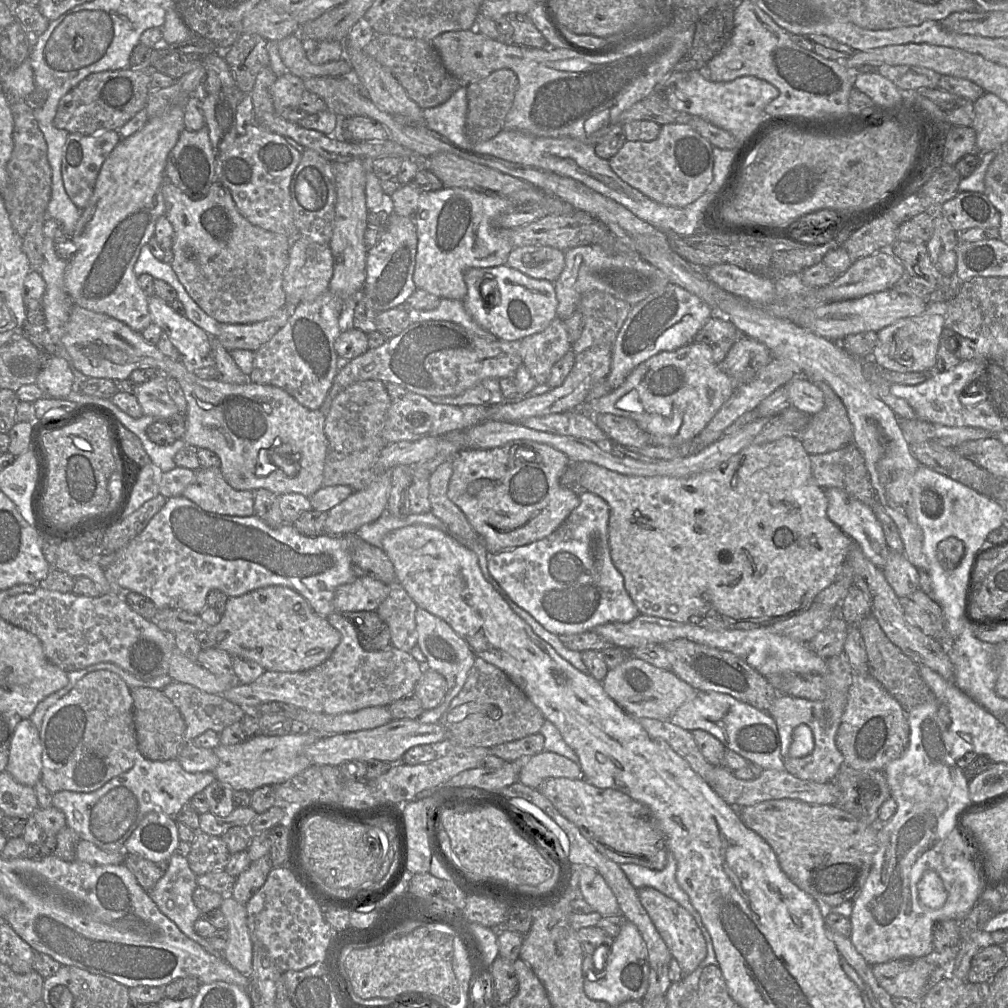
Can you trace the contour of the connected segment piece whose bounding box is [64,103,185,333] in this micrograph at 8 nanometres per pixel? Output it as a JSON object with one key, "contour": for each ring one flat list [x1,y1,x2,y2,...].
{"contour":[[185,103,170,106,127,138,104,161,88,205,81,210,71,234,77,250,67,261,65,288,74,305,105,314,141,333,151,323,148,296,138,283,134,265,141,248,154,235,157,219,165,215,162,186,169,152,184,125]]}

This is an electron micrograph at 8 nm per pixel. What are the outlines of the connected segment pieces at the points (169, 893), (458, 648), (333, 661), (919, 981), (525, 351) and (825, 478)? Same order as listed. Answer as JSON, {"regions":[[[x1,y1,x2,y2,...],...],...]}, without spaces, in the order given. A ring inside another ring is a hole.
{"regions":[[[174,853,168,860,168,869,165,875,156,883,151,891,148,892,149,897,154,901,159,910,189,939,199,944,208,953,214,956,222,956,222,952,215,950,208,939,202,938,194,930,195,922,201,917,202,912,193,902,193,892,197,887,197,875,195,875,188,865,188,859,177,853]],[[418,608,415,612,417,646,426,658,426,668,430,668,444,676,447,682,447,692,442,702,435,708,424,710,418,717,423,723,438,723,441,716,449,707,451,701,463,688,468,673,473,666,476,655,469,644,461,638,449,624,441,618]],[[335,611,326,618,341,635,338,646,326,661,300,672,266,670,254,682,233,686,222,696,246,710,255,710,265,702,280,701,312,712,336,715,370,706,389,706,412,695,424,665,409,652,393,646,366,651,358,641,354,625,342,613]],[[924,957,901,958,873,965,872,971,891,997,920,1001,928,990,932,965]],[[560,318,545,330,520,340,520,345,523,364,538,385,547,383,553,365,572,350,564,320]],[[851,442,838,450,810,455,812,474,822,488,839,488,869,507,878,503,865,460]]]}

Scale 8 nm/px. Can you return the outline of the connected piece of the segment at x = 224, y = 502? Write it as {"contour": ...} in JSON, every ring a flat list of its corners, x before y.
{"contour":[[200,467,196,470,195,481,185,488,183,496,208,512,238,517,247,517,255,514,254,491,233,489,223,478,219,467]]}

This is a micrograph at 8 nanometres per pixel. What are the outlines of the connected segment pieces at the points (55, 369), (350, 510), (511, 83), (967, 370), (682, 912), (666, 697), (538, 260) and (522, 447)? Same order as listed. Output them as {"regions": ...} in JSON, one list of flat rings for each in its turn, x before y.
{"regions":[[[52,356,47,362,46,366,41,369,37,375,36,385,43,392,43,397,53,399,66,399,72,390,74,383,74,375,69,363,62,357]],[[385,471,367,488,354,491,328,511,324,533,346,536,362,525,376,521,387,511,391,489,391,471]],[[509,69,497,70,467,86,468,109,465,135,471,143,478,144,490,140,504,129,504,122,512,107,517,88,518,77]],[[963,360,954,368,935,373,929,379,916,385,891,384,892,395,902,398,914,410,917,419,948,427,975,427,993,434,1003,431,1000,418,987,399,986,386,981,392,972,388,972,373,977,370,977,360]],[[643,887,637,890,641,904,666,943,671,956,679,963,683,975,689,975,701,964,707,955,706,941,695,919,678,902,660,891,651,887]],[[633,656,615,668,609,669,602,685,608,696,634,718,666,721,679,707,699,693,671,670,658,668]],[[538,245,516,247,508,255,505,265,534,279,554,283,564,269,565,251]],[[516,440,493,449,465,449,451,461,453,473,447,496,465,514,489,554,525,546,549,536,580,503,579,496,570,487,560,484,561,476,572,462,563,452,547,444]]]}

